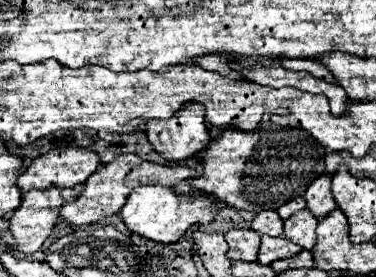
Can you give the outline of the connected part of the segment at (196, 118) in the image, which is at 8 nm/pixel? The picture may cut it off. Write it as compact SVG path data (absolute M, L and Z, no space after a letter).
M198 102L184 104L168 120L150 120L146 124L146 134L154 150L168 162L186 160L210 144L204 106Z

